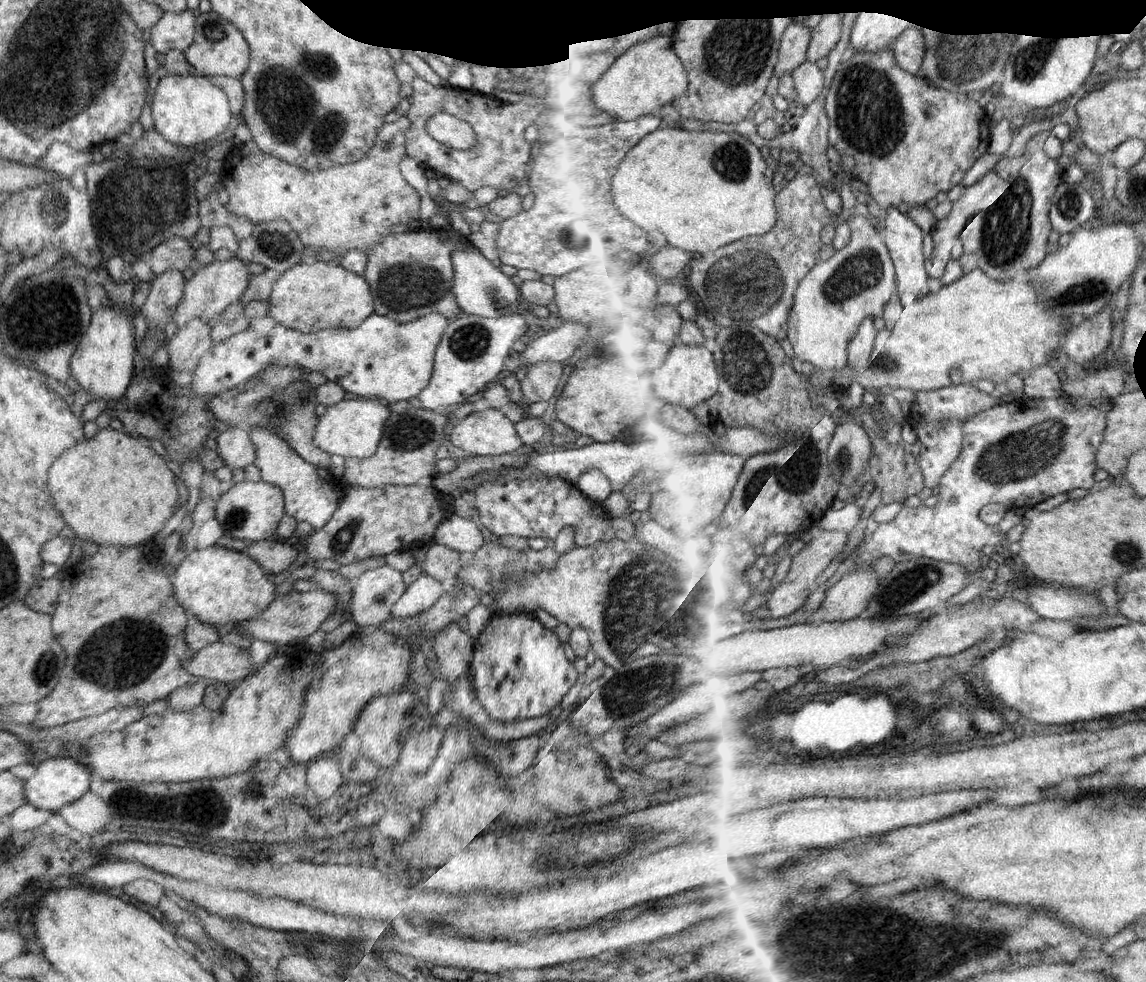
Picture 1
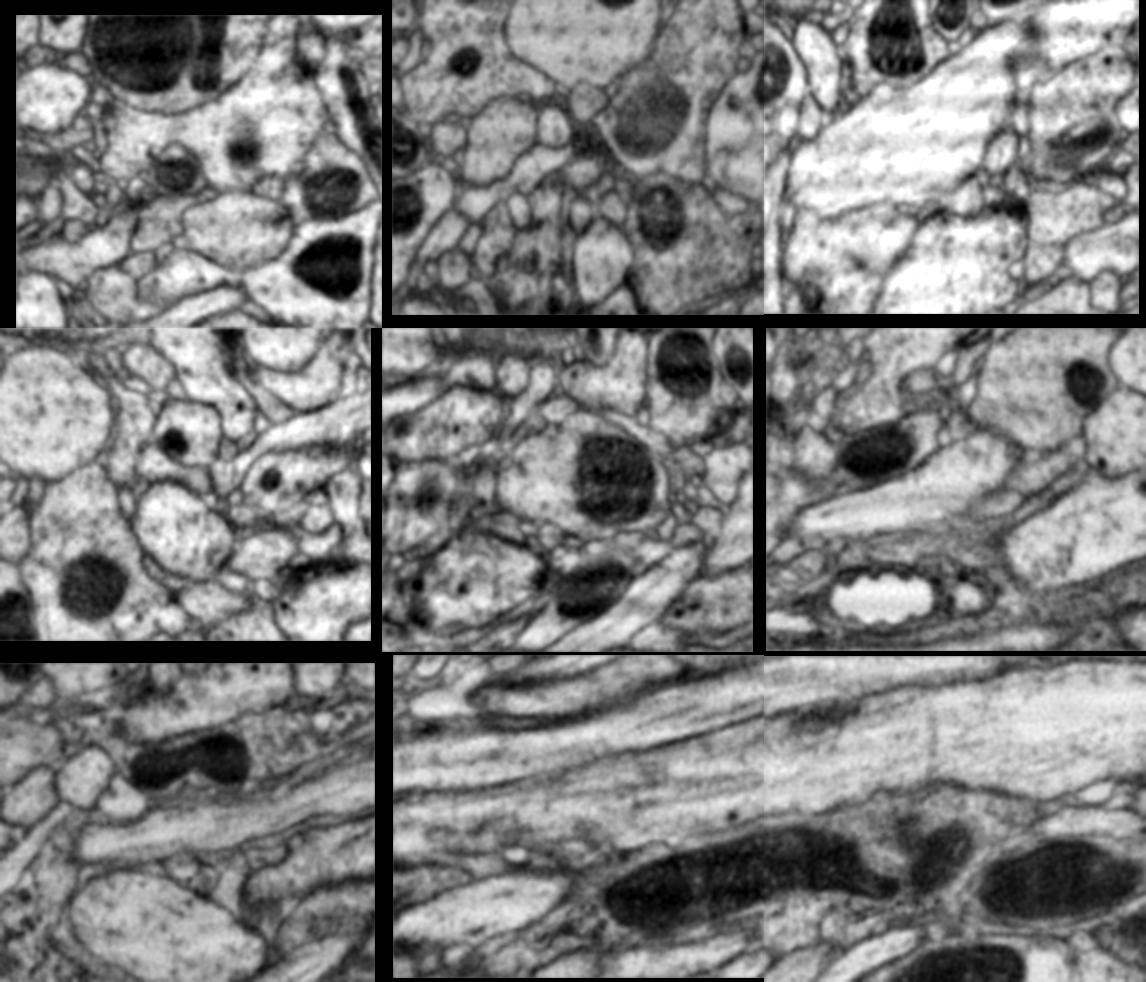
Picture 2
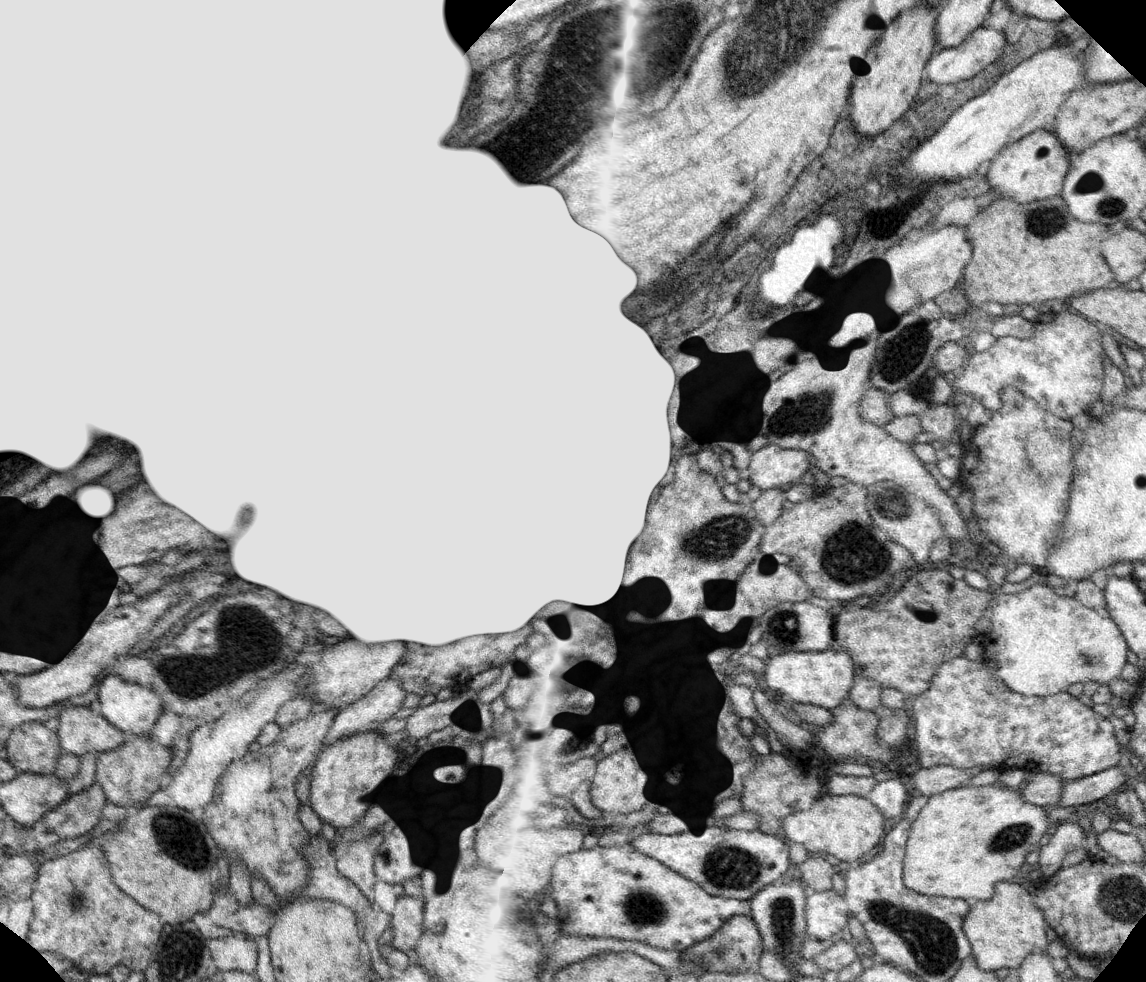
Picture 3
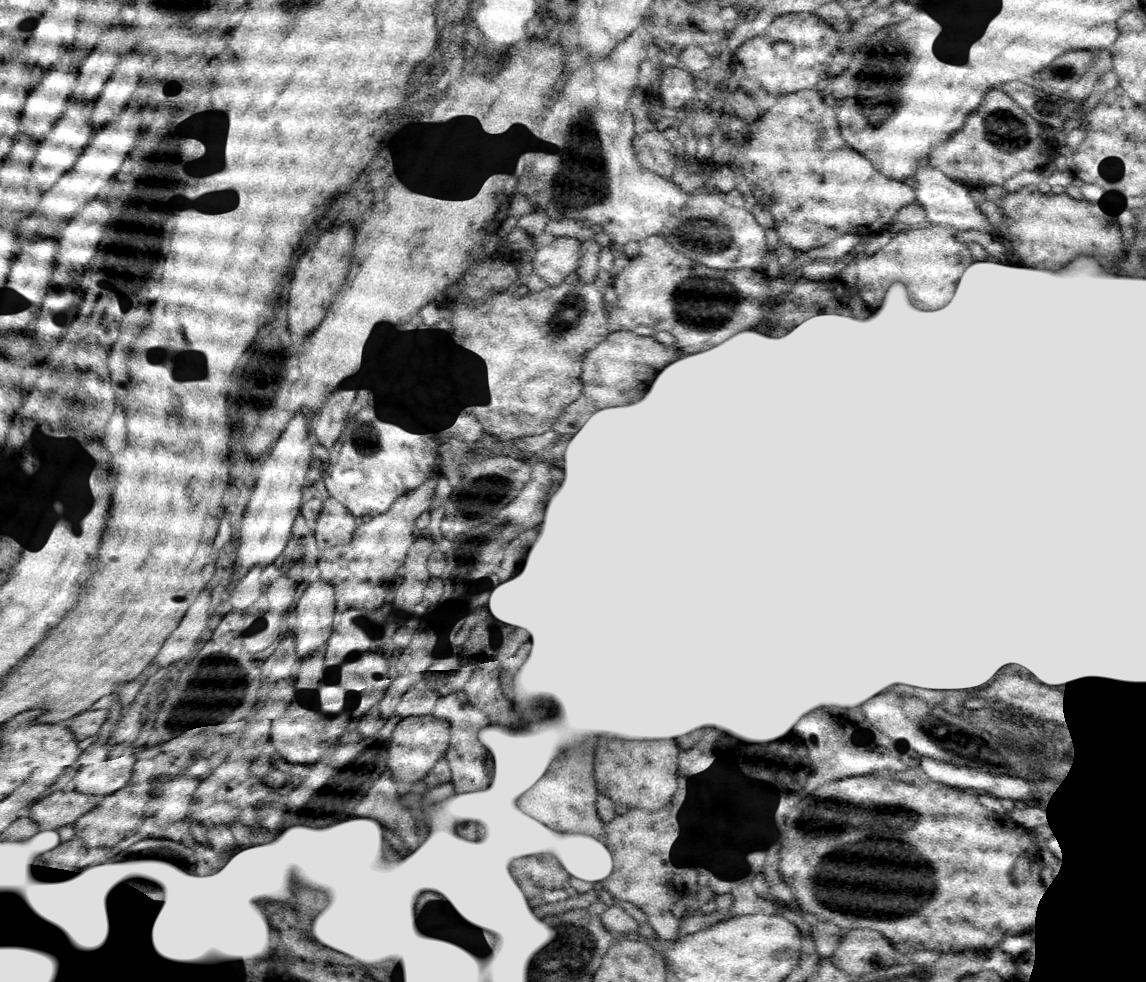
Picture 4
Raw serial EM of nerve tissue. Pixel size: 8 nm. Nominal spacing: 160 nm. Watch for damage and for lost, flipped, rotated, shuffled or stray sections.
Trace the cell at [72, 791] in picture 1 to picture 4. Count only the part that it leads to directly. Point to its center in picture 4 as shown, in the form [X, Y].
[104, 775]

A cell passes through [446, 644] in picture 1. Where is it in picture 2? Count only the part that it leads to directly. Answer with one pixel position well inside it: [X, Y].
[344, 490]

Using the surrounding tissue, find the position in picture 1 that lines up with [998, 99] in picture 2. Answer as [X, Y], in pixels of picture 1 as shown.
[1094, 316]

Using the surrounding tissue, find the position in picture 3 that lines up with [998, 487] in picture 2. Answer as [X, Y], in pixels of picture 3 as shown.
[914, 256]

